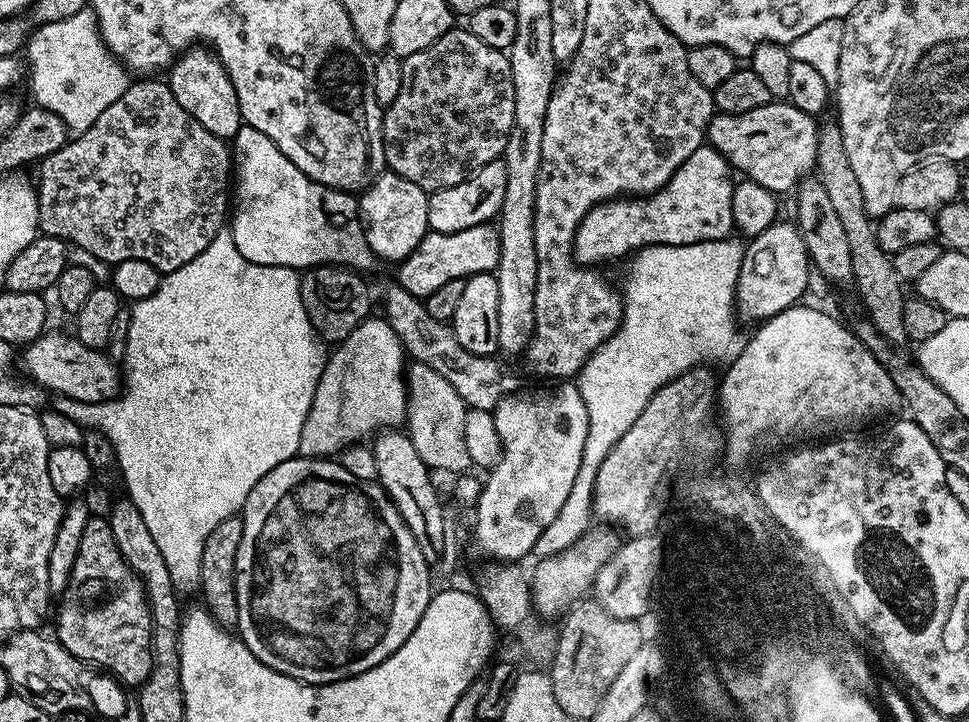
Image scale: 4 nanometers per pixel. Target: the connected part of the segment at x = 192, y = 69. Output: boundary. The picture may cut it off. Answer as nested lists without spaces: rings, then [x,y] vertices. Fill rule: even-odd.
[[[193,46],[176,57],[168,74],[166,82],[172,87],[178,106],[182,106],[190,118],[202,122],[210,134],[225,142],[231,141],[238,134],[242,123],[238,94],[234,94],[234,82],[230,74],[226,74],[215,52],[204,46]]]

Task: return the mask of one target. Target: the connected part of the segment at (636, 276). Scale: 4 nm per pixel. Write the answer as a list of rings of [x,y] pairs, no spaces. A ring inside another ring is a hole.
[[[729,238],[726,240],[703,240],[702,242],[698,242],[697,244],[683,244],[682,246],[670,246],[669,244],[649,244],[647,248],[641,248],[639,252],[635,253],[631,257],[632,265],[628,268],[628,277],[624,280],[624,288],[622,287],[622,299],[624,302],[624,317],[620,320],[620,329],[616,331],[611,338],[606,341],[601,348],[599,348],[596,352],[592,353],[591,356],[588,357],[587,362],[584,363],[584,369],[578,373],[578,387],[580,390],[580,397],[582,398],[582,402],[586,406],[586,418],[588,419],[588,429],[586,430],[586,440],[584,445],[582,446],[582,460],[580,465],[578,466],[578,474],[574,478],[574,486],[570,486],[570,494],[568,495],[568,502],[566,505],[566,517],[568,516],[568,536],[569,541],[575,542],[580,539],[581,536],[585,535],[589,531],[590,525],[588,525],[588,516],[590,517],[590,513],[592,512],[592,491],[594,490],[594,486],[596,485],[596,475],[598,474],[598,470],[602,466],[602,462],[606,458],[606,454],[610,454],[610,450],[613,446],[618,442],[618,438],[622,438],[622,434],[626,434],[626,430],[630,430],[630,426],[634,426],[634,422],[638,418],[638,414],[642,414],[642,410],[646,406],[646,402],[650,402],[650,398],[653,396],[655,392],[659,390],[662,386],[666,386],[666,382],[670,382],[674,378],[678,378],[683,374],[683,372],[689,372],[692,368],[703,365],[705,362],[712,362],[708,360],[717,360],[721,366],[727,366],[732,363],[732,361],[738,358],[738,354],[744,348],[746,340],[742,335],[739,336],[736,333],[736,324],[738,325],[738,317],[734,311],[734,305],[736,302],[736,283],[738,282],[738,274],[740,273],[740,267],[742,266],[742,258],[744,257],[744,249],[745,245],[739,239]]]

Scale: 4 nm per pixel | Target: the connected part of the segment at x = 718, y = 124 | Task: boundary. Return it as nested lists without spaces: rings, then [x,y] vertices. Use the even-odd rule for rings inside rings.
[[[773,102],[758,106],[758,110],[749,110],[747,114],[722,112],[713,115],[706,140],[741,177],[783,194],[791,193],[815,169],[819,133],[817,117],[798,110],[793,104]]]

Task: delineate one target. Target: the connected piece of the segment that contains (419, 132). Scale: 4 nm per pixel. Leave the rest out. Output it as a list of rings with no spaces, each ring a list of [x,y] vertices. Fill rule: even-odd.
[[[456,26],[442,34],[434,46],[403,57],[402,90],[384,108],[384,162],[406,182],[414,182],[414,186],[431,194],[454,186],[482,166],[501,159],[513,122],[514,82],[507,55]]]

